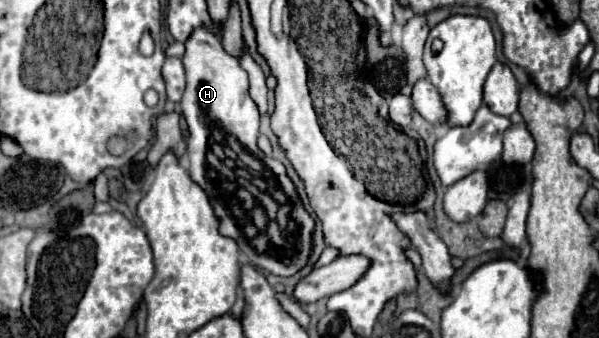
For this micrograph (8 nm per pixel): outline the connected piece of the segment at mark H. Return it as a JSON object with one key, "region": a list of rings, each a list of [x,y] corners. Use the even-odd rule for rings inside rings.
{"region":[[[199,28],[193,32],[193,36],[185,42],[187,52],[183,56],[183,66],[187,74],[187,86],[181,98],[181,110],[187,120],[187,154],[189,154],[189,176],[195,184],[199,184],[213,210],[219,218],[221,226],[219,232],[227,238],[233,238],[239,246],[239,250],[247,256],[247,260],[275,276],[293,276],[299,270],[303,270],[309,264],[311,252],[313,252],[313,232],[315,232],[315,218],[305,210],[295,184],[287,176],[287,168],[283,162],[277,160],[277,168],[265,168],[263,166],[263,152],[257,146],[259,138],[259,108],[249,96],[249,80],[247,72],[237,64],[237,58],[227,54],[221,46],[221,40],[205,32],[205,28]],[[269,188],[277,192],[285,192],[285,204],[281,200],[273,200],[269,196]]]}

